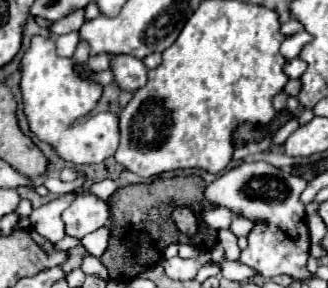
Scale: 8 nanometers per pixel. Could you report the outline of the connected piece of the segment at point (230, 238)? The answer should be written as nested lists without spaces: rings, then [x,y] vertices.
[[[219,230],[219,242],[227,254],[231,254],[231,260],[239,258],[239,246],[237,246],[237,236],[231,230]]]

